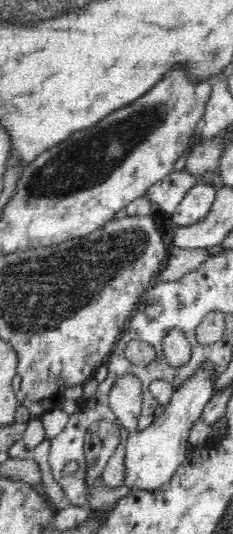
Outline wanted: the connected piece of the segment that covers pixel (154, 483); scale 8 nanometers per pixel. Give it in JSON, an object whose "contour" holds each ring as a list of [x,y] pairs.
{"contour":[[[207,364],[202,372],[197,372],[190,377],[185,384],[174,390],[168,404],[164,406],[164,413],[155,419],[142,431],[133,430],[125,445],[123,457],[123,478],[121,485],[139,492],[158,491],[162,485],[166,485],[172,479],[182,461],[188,455],[188,449],[192,447],[187,441],[188,430],[212,397],[212,384],[215,379],[211,377],[211,365]]]}

